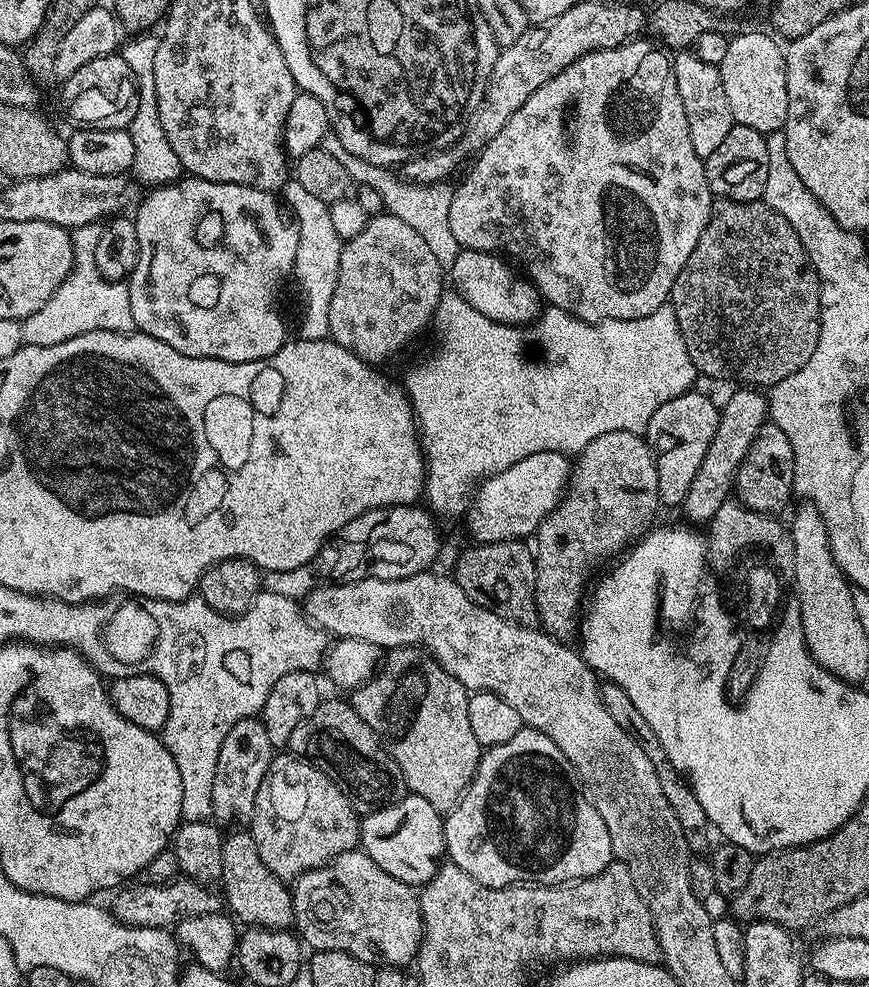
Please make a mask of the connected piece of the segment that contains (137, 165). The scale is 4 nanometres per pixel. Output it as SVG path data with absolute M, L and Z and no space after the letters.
M152 34L133 35L123 41L118 54L124 59L126 66L130 66L136 79L136 92L140 95L138 110L134 114L132 123L126 129L134 140L134 162L131 175L141 185L159 186L177 183L181 179L182 169L178 162L178 154L174 154L170 142L166 142L166 134L162 131L162 122L158 119L158 102L154 94L154 54L158 54L158 39Z

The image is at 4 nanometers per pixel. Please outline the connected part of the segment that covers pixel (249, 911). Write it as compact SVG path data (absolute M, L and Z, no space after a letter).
M247 831L232 832L229 836L227 833L223 841L219 883L224 884L222 900L227 911L244 926L291 929L294 924L294 906L289 885L278 879L266 862L258 858L258 850L251 835Z

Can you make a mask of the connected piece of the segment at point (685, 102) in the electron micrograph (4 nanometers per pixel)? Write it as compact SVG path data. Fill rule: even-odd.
M680 50L675 53L672 69L678 82L678 94L682 94L682 106L686 110L694 154L701 158L714 154L714 150L718 150L718 146L725 140L726 134L730 134L734 123L730 114L730 102L726 102L726 90L722 86L719 67L710 62L702 62L695 51Z

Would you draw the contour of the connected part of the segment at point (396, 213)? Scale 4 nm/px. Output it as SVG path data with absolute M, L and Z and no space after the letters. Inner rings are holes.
M331 130L324 135L322 146L326 150L326 154L334 154L334 158L338 158L338 162L342 162L342 166L346 166L349 181L355 182L357 185L374 186L374 190L378 190L384 203L384 212L393 215L394 218L402 219L419 237L427 239L427 248L431 249L431 253L438 258L442 268L451 269L462 249L460 243L454 238L454 234L450 234L450 206L448 205L450 196L447 191L443 192L445 190L443 187L411 184L409 180L404 179L393 169L392 173L391 167L371 164L358 158L358 154L350 154L350 150L346 150L346 146L342 146L340 139Z

